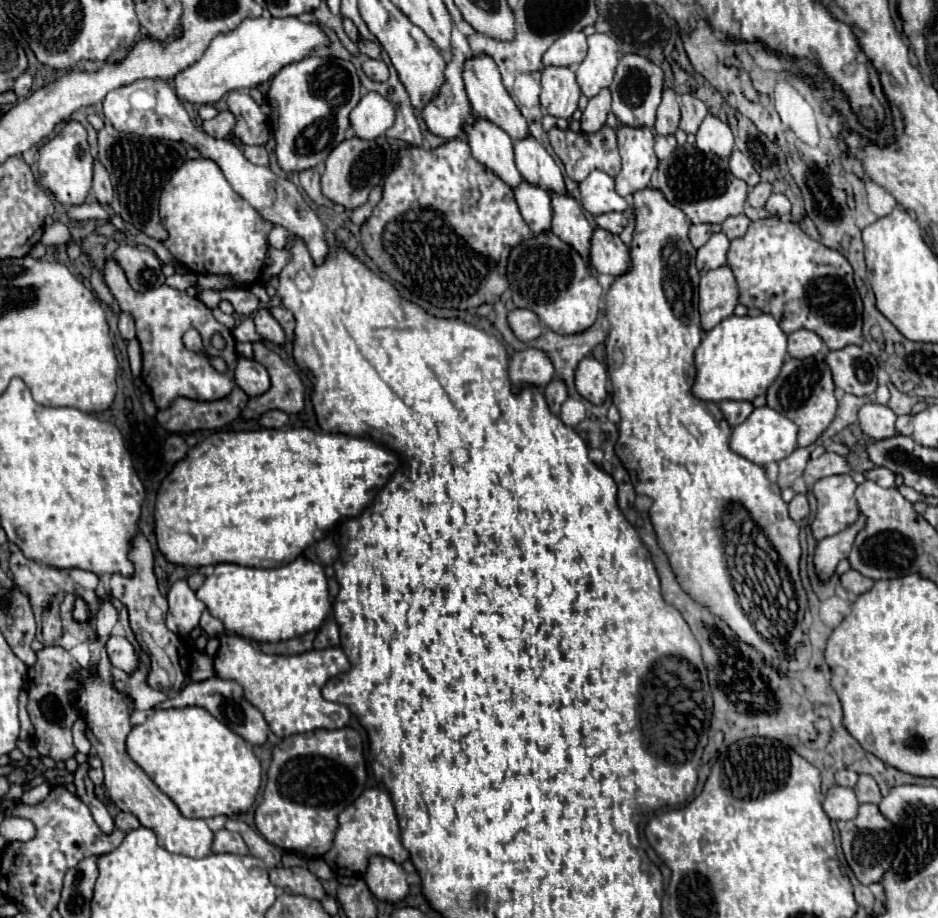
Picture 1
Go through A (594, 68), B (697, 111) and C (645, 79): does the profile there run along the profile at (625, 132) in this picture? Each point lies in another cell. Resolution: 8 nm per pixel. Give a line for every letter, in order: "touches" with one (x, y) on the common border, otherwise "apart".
A: apart
B: apart
C: touches (636, 127)

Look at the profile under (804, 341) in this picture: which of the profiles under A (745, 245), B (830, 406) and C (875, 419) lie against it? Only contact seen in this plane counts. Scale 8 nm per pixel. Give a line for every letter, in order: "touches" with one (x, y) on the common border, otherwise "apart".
A: touches (811, 330)
B: touches (801, 358)
C: apart

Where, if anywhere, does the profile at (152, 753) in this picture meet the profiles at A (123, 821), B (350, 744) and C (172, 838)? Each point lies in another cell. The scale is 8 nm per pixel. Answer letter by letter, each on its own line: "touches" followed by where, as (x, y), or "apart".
A: apart
B: touches (262, 783)
C: touches (156, 783)

